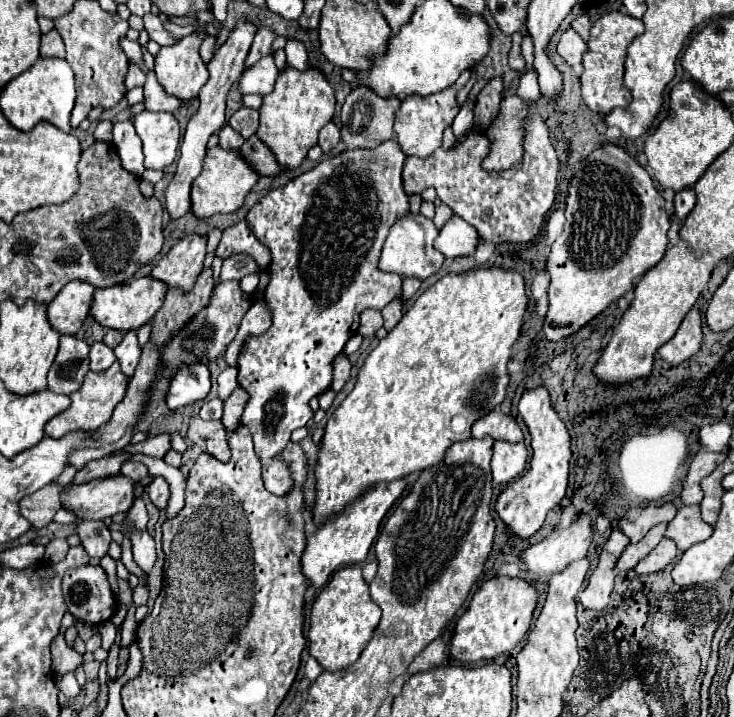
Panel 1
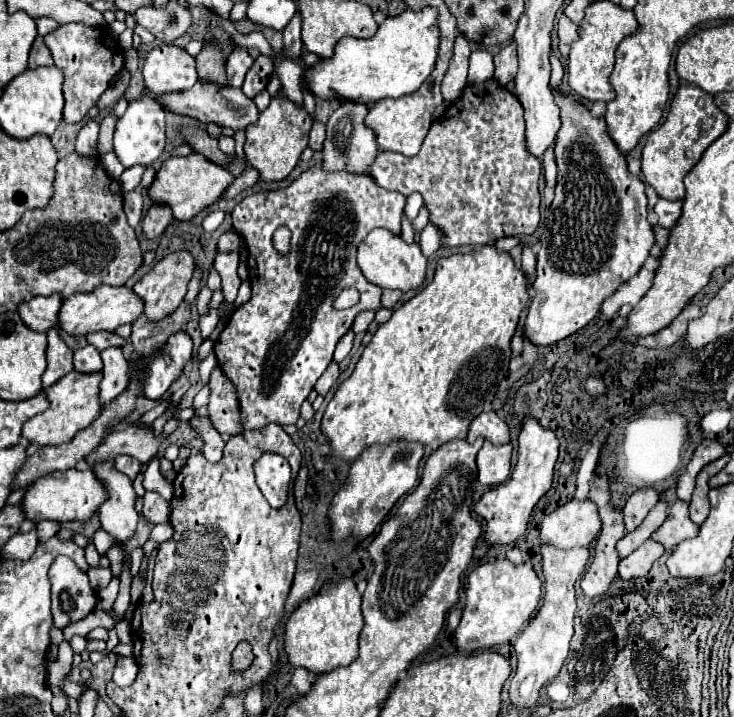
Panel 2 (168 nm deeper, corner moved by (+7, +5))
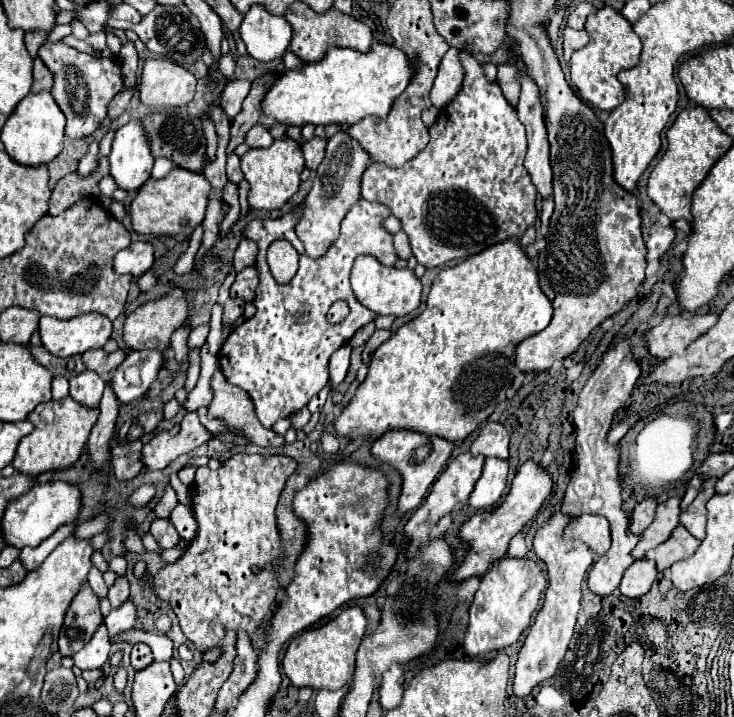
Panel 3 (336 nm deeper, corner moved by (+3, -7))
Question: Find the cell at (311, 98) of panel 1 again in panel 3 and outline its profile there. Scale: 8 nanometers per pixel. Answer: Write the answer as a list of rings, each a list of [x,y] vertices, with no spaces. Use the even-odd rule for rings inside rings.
[[[289,136],[275,140],[269,148],[253,148],[241,156],[243,176],[249,180],[249,206],[255,210],[275,210],[281,208],[299,188],[301,172],[305,168],[301,144]]]

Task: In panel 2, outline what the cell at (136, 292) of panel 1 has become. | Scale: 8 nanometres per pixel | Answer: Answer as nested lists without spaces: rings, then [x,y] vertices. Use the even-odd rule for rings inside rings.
[[[101,286],[89,294],[65,298],[61,312],[59,312],[59,328],[71,336],[85,336],[85,334],[99,332],[99,330],[113,332],[117,326],[131,324],[133,320],[137,320],[137,316],[141,312],[143,312],[143,304],[139,302],[139,298],[135,296],[133,290],[129,290],[125,286],[119,286],[119,288]]]

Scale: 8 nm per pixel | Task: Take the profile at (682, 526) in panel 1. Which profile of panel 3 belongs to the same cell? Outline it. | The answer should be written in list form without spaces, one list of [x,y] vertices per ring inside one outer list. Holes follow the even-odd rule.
[[[679,524],[673,534],[669,536],[669,540],[665,540],[663,544],[659,544],[657,548],[649,550],[645,558],[655,560],[657,562],[657,570],[665,570],[669,568],[673,562],[681,560],[681,558],[689,558],[697,548],[699,548],[699,540],[695,536],[689,534],[689,530]]]

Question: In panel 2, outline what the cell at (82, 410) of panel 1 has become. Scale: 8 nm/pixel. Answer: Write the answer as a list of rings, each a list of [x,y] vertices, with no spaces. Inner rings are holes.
[[[69,372],[67,376],[63,376],[63,380],[47,388],[45,396],[49,400],[49,408],[43,414],[27,420],[27,424],[23,424],[23,438],[29,444],[39,444],[39,446],[47,446],[47,444],[59,446],[63,442],[71,442],[79,430],[93,424],[95,418],[101,414],[99,380],[101,380],[101,372],[95,372],[95,374]]]

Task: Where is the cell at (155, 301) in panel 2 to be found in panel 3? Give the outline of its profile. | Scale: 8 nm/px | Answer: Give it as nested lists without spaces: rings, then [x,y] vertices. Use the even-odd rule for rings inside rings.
[[[171,286],[165,296],[141,304],[135,312],[131,312],[127,316],[123,338],[125,338],[127,346],[133,348],[133,350],[145,350],[145,348],[165,350],[171,344],[169,338],[171,338],[173,330],[177,330],[187,320],[187,316],[189,316],[189,312],[187,312],[185,290],[181,286]]]

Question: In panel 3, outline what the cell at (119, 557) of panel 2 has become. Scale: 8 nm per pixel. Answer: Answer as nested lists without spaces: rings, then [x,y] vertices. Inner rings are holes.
[[[117,576],[115,584],[109,588],[109,594],[107,594],[111,606],[117,608],[121,602],[127,600],[127,596],[129,596],[129,580],[127,576]]]

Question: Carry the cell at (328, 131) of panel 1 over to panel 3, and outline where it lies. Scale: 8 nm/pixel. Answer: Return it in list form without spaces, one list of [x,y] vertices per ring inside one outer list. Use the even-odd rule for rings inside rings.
[[[317,136],[307,140],[307,142],[303,142],[301,150],[303,150],[303,156],[305,156],[305,166],[307,168],[317,170],[317,166],[325,158],[325,146],[327,146],[327,142],[323,138],[317,138]]]

